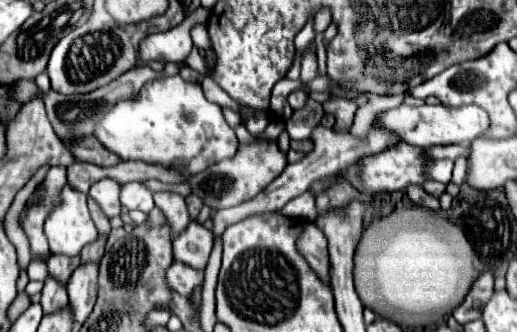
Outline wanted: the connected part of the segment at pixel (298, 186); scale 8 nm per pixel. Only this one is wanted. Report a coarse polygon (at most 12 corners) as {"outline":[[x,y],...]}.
{"outline":[[372,124],[366,138],[312,130],[314,150],[288,164],[256,198],[218,210],[214,234],[288,200],[324,176],[398,142]]}

